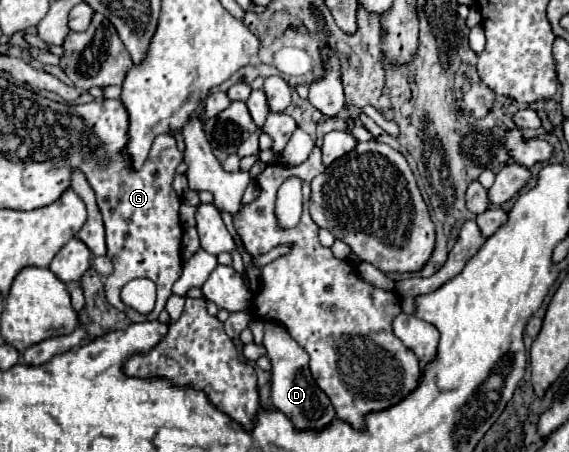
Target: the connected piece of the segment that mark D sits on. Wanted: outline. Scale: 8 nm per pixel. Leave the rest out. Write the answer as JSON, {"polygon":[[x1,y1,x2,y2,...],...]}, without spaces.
{"polygon":[[276,321,264,323,264,347,266,355,272,363,272,403,278,411,282,411,298,429,322,429,328,425,336,411,332,411,332,403,328,395,314,383,308,367,306,351,290,337,286,327]]}

